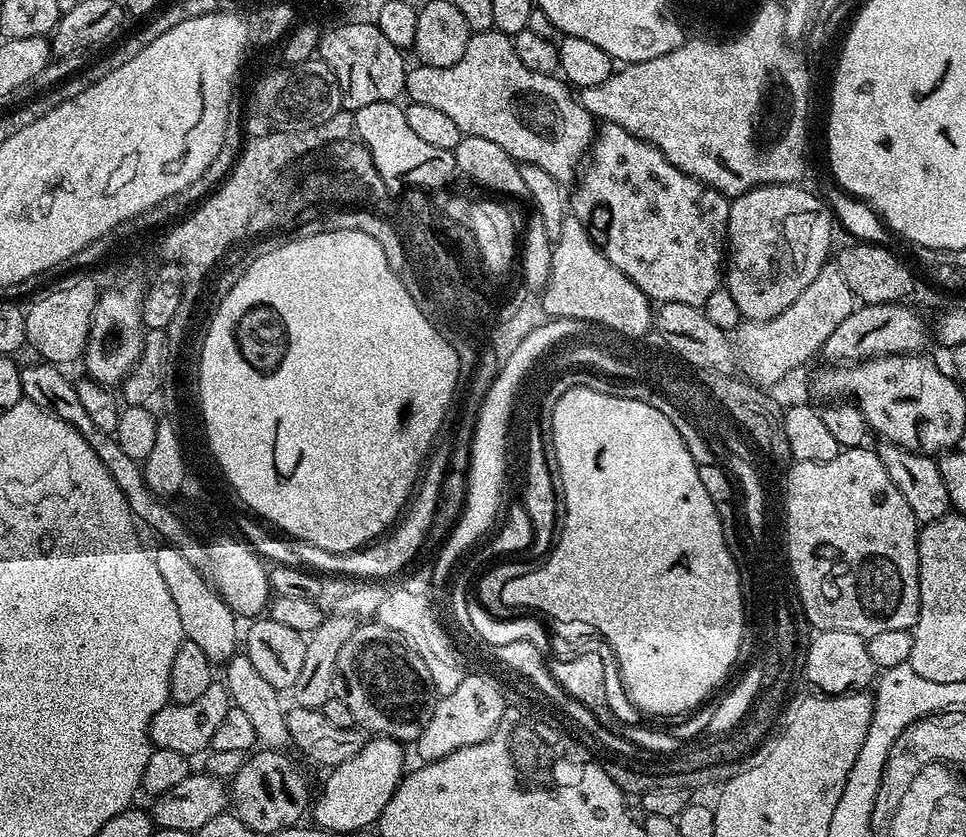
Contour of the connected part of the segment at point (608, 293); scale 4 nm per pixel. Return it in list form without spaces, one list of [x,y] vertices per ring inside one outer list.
[[[571,214],[565,215],[562,234],[552,245],[552,274],[543,289],[542,301],[547,315],[552,318],[572,313],[575,319],[593,317],[603,327],[615,326],[626,338],[640,336],[654,324],[654,304],[647,294],[618,266],[614,266],[603,251],[588,237],[585,221]]]

